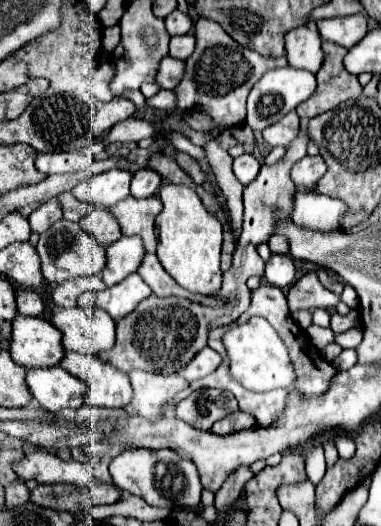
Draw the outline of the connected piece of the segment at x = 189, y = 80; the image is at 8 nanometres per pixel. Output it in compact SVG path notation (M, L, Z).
M199 17L195 23L195 51L185 61L185 75L175 87L179 113L205 113L219 129L231 129L245 121L245 99L251 87L263 77L265 71L287 65L285 57L263 57L235 43L223 27L211 19Z

